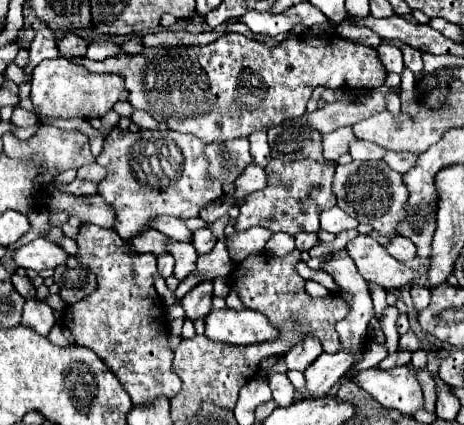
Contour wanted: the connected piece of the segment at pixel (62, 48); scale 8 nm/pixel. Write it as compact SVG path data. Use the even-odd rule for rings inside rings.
M67 34L57 42L57 48L63 56L85 56L87 42L75 34Z

